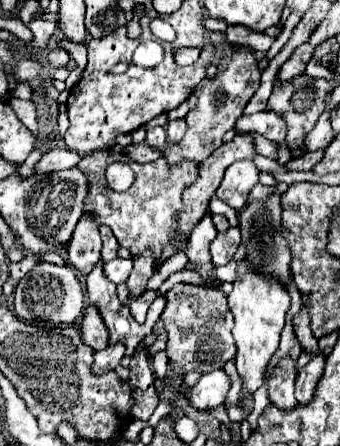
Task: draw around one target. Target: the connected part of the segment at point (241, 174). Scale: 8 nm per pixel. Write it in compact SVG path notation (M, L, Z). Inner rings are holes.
M244 159L234 162L226 170L224 180L216 190L218 198L226 202L228 206L232 206L234 210L242 210L248 200L248 192L258 184L258 174L260 172L252 160Z

